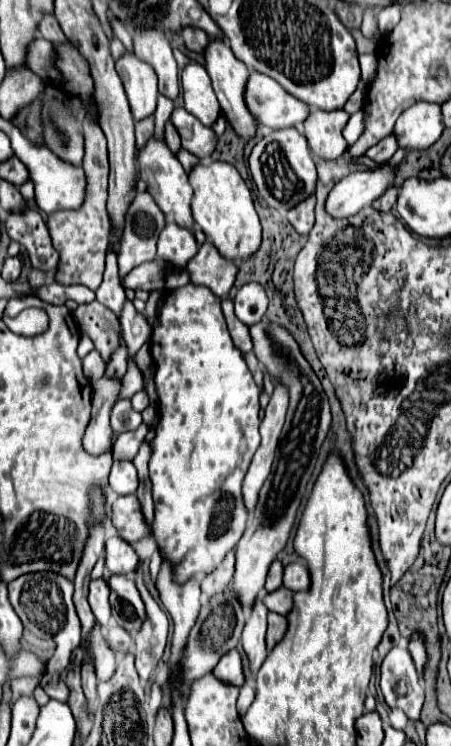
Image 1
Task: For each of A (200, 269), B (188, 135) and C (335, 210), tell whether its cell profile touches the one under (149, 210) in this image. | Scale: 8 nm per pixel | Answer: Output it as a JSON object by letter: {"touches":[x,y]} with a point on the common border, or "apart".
{"A":"apart","B":"apart","C":"apart"}

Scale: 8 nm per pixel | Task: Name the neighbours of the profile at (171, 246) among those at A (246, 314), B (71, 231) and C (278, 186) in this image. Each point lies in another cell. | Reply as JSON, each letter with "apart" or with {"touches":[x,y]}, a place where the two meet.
{"A":"apart","B":"apart","C":"apart"}

